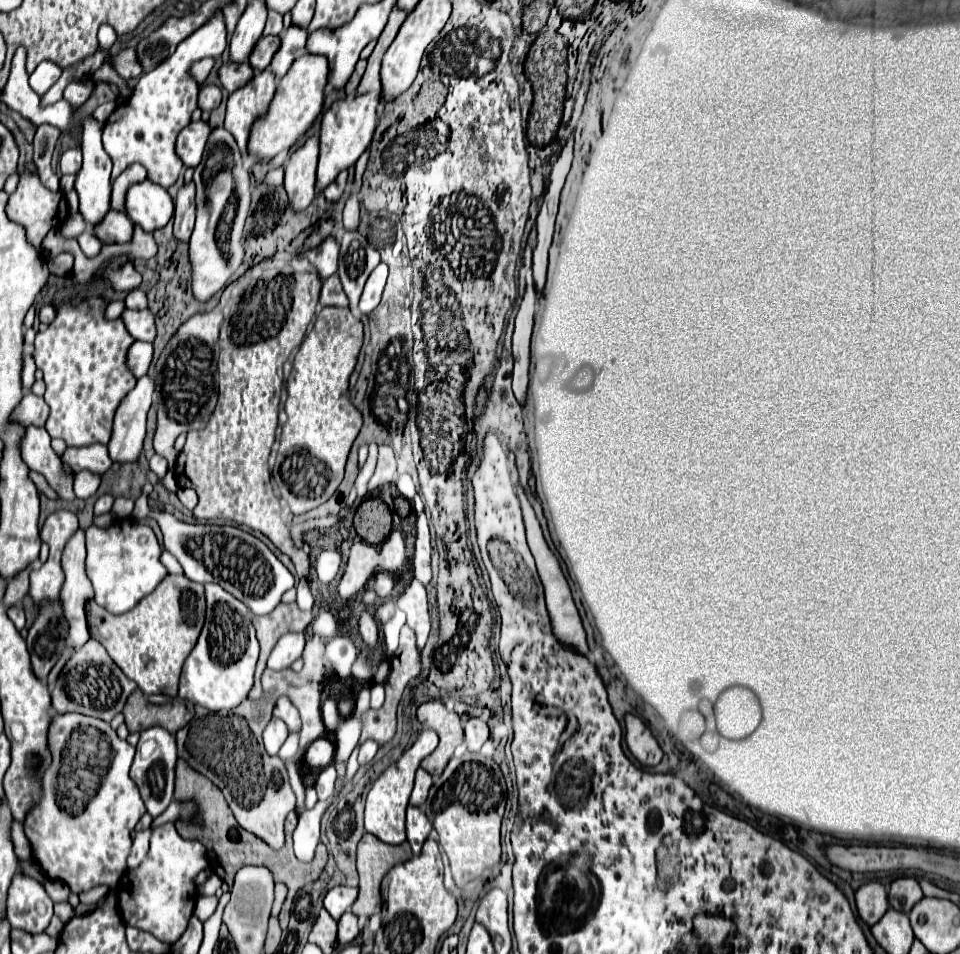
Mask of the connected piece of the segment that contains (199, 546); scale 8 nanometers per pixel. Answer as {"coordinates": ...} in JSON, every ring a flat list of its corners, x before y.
{"coordinates":[[160,513,160,529,164,535,164,549,180,561,184,575,190,581,218,583,240,599,254,615,270,613,280,603,282,595,294,587,294,577,284,563,258,537,238,527,190,525,178,521,170,513]]}

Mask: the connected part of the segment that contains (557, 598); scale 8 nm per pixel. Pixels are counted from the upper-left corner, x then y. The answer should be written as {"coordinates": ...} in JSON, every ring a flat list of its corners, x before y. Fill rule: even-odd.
{"coordinates":[[510,455,510,469,512,469,512,481,516,483,516,491,518,491,518,497,520,497,520,503,522,503,522,513,524,513,524,525,526,525,526,537,528,537,528,545,530,545,530,551,536,559,536,567,538,567,538,575,540,575,540,581,544,585,544,597,546,597,546,607,548,607,548,613,550,613,550,619,552,619,552,629,554,629,554,635,564,641,566,645,572,645,576,651,588,655,588,643,586,643,586,631,584,631,584,625,582,625,582,619,578,615,578,609,576,609,576,603,572,599,572,593,570,593,570,587,568,587,568,581,560,569,560,563,556,559,556,555,550,551,544,535,542,535,542,529,540,529,540,523,526,499,526,493,524,489,520,489,518,485,518,473,516,473,516,467,514,467,514,457]]}

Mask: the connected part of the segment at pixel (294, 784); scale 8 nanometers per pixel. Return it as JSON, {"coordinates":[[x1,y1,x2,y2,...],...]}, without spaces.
{"coordinates":[[288,761,286,763,286,769,288,769,288,775,291,787,296,795,296,813,302,814,302,803,304,803,304,785,302,777,300,775,299,766,296,765,296,761]]}

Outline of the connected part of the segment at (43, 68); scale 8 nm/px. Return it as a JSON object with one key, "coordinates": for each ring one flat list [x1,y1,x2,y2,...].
{"coordinates":[[42,61,34,73,30,75,30,87,38,93,38,95,44,95,62,75,62,67,58,67,56,63,52,61]]}

